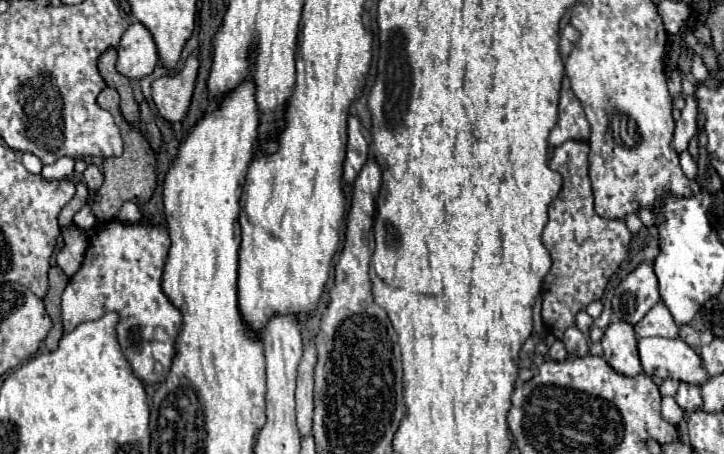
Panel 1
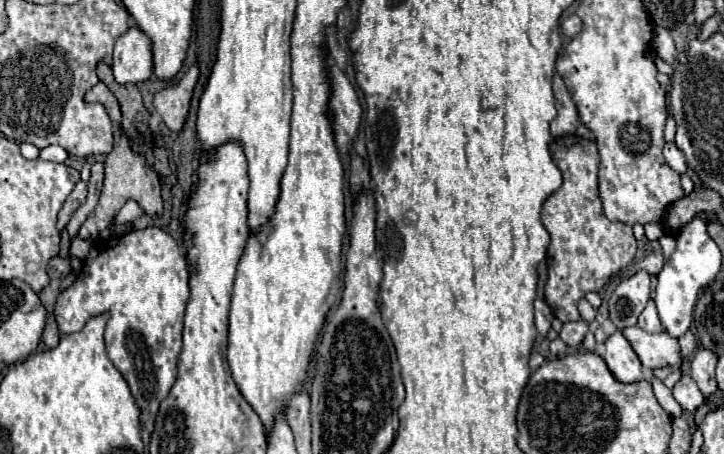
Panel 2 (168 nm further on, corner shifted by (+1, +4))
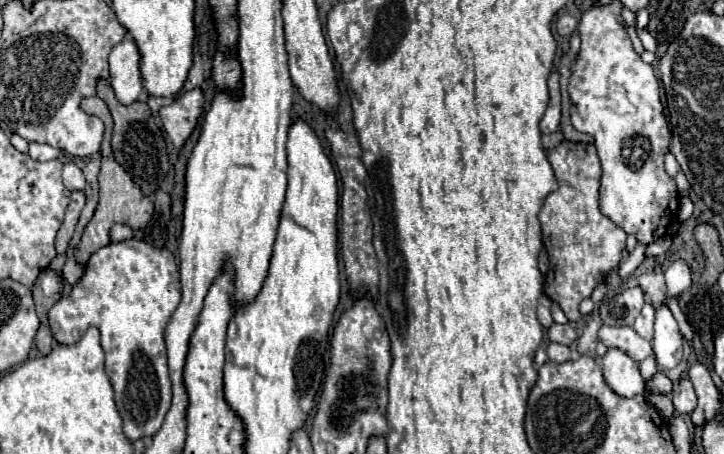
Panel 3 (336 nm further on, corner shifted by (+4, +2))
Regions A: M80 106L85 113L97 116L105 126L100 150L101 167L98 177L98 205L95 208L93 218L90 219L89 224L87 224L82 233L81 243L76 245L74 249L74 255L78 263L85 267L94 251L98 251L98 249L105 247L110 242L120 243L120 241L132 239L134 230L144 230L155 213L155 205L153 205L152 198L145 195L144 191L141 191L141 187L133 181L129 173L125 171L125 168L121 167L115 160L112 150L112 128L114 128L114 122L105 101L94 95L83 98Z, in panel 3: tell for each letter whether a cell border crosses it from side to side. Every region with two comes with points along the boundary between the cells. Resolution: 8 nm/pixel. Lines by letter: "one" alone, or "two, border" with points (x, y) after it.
A: two, border (134, 229), (124, 222), (117, 222), (109, 230), (110, 241)

